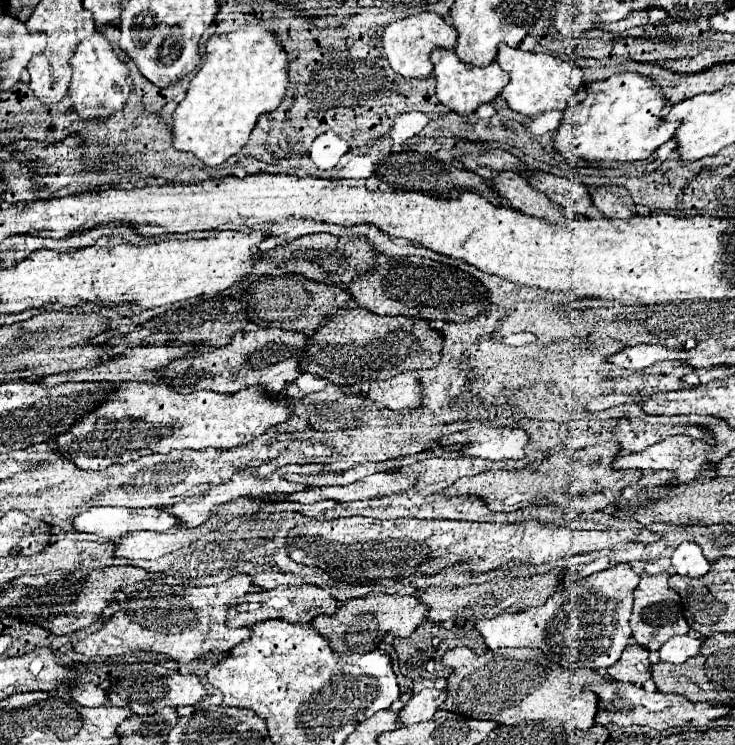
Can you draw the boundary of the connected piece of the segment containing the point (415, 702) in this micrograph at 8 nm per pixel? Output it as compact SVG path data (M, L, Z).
M422 690L418 692L402 710L400 710L400 720L402 724L410 726L416 722L426 722L430 720L436 710L440 708L440 704L446 700L446 690Z

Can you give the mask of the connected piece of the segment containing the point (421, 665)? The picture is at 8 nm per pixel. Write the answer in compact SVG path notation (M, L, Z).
M422 622L416 632L408 638L394 638L394 648L398 652L398 662L400 662L400 672L414 680L414 678L448 678L452 674L452 668L442 664L442 656L446 650L456 648L456 646L468 646L472 648L476 654L484 654L488 648L484 644L482 634L476 628L468 628L468 626L452 626L452 628L444 628L442 624L436 622Z

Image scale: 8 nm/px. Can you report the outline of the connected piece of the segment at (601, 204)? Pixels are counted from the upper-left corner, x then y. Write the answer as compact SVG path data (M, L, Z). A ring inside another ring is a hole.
M590 186L590 200L604 216L630 218L630 214L636 214L634 202L622 186Z

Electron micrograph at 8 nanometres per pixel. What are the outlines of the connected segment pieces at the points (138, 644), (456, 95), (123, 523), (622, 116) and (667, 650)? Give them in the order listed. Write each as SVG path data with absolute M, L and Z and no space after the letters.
M237 574L222 584L209 587L153 585L136 593L150 593L154 598L134 598L118 602L118 610L108 624L88 638L80 640L74 650L84 656L120 656L134 650L152 650L166 654L176 662L192 662L208 652L230 652L234 646L252 636L250 628L230 628L226 624L228 602L252 590L252 578Z
M434 48L430 58L434 62L434 76L438 80L438 100L462 116L472 114L484 102L492 102L508 82L508 72L504 72L498 62L490 62L486 66L466 64L456 56L454 50L448 48Z
M88 508L72 520L80 532L92 532L100 538L116 538L134 530L170 532L182 528L180 520L162 508Z
M638 72L612 74L602 82L594 82L588 88L584 102L574 108L566 108L558 132L554 132L554 146L566 158L584 160L646 160L650 154L670 140L680 122L666 122L662 110L668 106L662 86L650 76Z
M674 636L658 652L660 652L660 660L672 662L672 664L682 664L688 658L696 656L698 650L700 650L700 640L698 638Z

